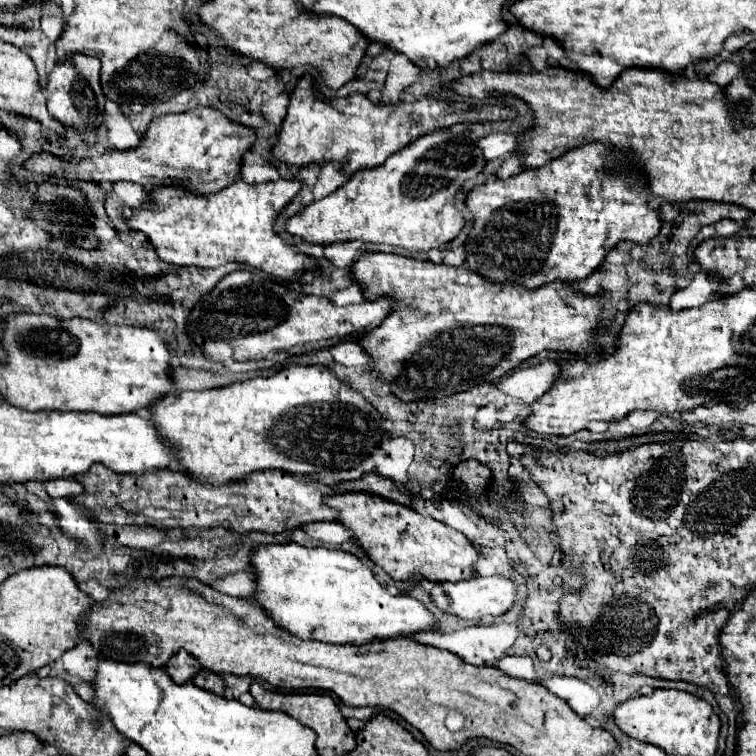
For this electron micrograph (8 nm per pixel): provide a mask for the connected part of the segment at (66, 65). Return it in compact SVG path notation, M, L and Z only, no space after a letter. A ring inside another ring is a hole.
M74 56L66 62L56 62L46 86L48 92L48 112L52 118L64 126L74 126L76 130L96 130L104 116L104 92L100 88L100 60L90 56Z

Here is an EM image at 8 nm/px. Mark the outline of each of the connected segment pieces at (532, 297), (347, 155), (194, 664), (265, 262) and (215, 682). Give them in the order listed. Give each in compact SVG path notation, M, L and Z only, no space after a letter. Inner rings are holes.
M362 254L358 258L358 272L356 272L356 262L350 268L352 280L358 284L364 292L366 300L372 300L372 294L376 298L390 298L398 304L398 316L400 322L398 324L380 324L376 330L366 332L362 336L358 336L358 344L362 346L362 350L368 354L368 358L372 360L372 370L384 378L386 382L390 382L390 392L400 398L402 402L414 402L414 400L434 400L434 398L444 398L444 396L452 396L458 392L464 392L468 388L474 388L482 382L496 382L496 378L506 376L508 372L512 372L516 366L520 366L526 358L536 356L542 350L550 350L550 352L568 352L568 354L588 354L592 350L596 350L594 346L594 332L598 326L598 316L602 314L602 306L596 304L596 296L582 296L578 292L574 292L570 288L570 284L566 282L552 282L552 284L544 284L538 290L528 290L522 286L512 286L512 284L492 284L488 280L484 280L482 276L470 272L468 268L452 268L446 264L434 264L430 260L420 262L414 258L406 258L406 256L396 256L396 254Z
M300 76L294 90L290 90L288 112L278 132L278 142L272 146L272 156L288 166L310 166L310 164L324 164L324 162L340 162L344 176L352 176L362 168L376 168L386 162L394 152L410 144L410 126L416 124L412 114L396 114L394 106L378 106L370 102L364 94L352 94L348 98L336 98L332 102L314 100L312 80L308 76Z
M180 650L178 654L172 656L172 660L166 664L166 672L168 676L176 682L176 684L186 684L190 682L198 672L200 672L200 664L194 656L190 656L188 652Z
M236 180L228 188L212 194L212 196L188 196L182 188L164 188L156 186L150 190L150 208L132 208L132 216L126 220L130 230L140 230L146 234L148 242L156 250L158 258L176 266L198 266L198 268L214 268L228 262L242 262L252 268L264 270L270 276L282 280L298 280L298 274L306 270L304 256L296 252L292 246L282 242L272 232L272 222L280 214L280 210L298 194L302 188L300 180L276 180L262 184L244 184Z
M210 674L210 676L196 676L194 680L192 680L196 686L200 686L200 688L204 688L204 690L208 690L208 692L214 692L214 694L218 694L218 696L224 696L224 680L222 680L222 676L220 674Z

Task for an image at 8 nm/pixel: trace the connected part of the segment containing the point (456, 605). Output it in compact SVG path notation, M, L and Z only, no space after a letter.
M490 576L490 578L470 578L470 580L460 580L460 582L438 582L430 590L430 600L446 614L454 614L462 620L480 620L486 614L500 616L504 614L510 606L512 600L516 598L514 584L502 576Z

